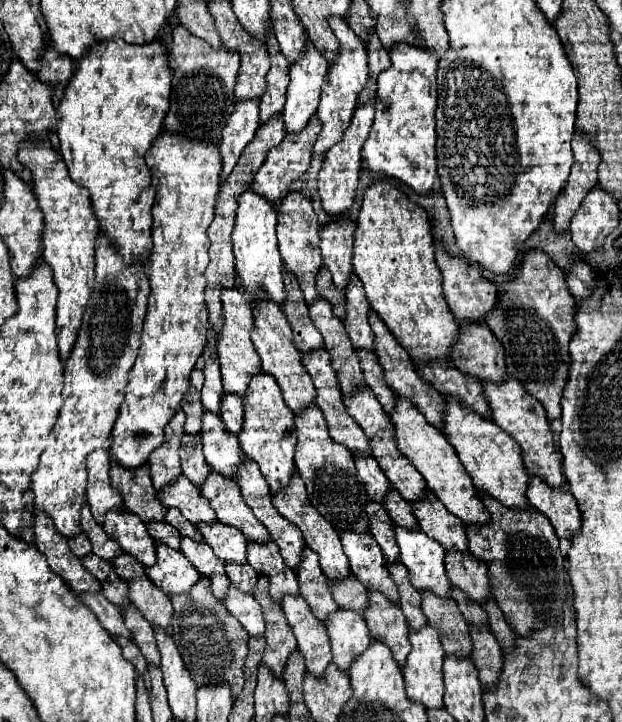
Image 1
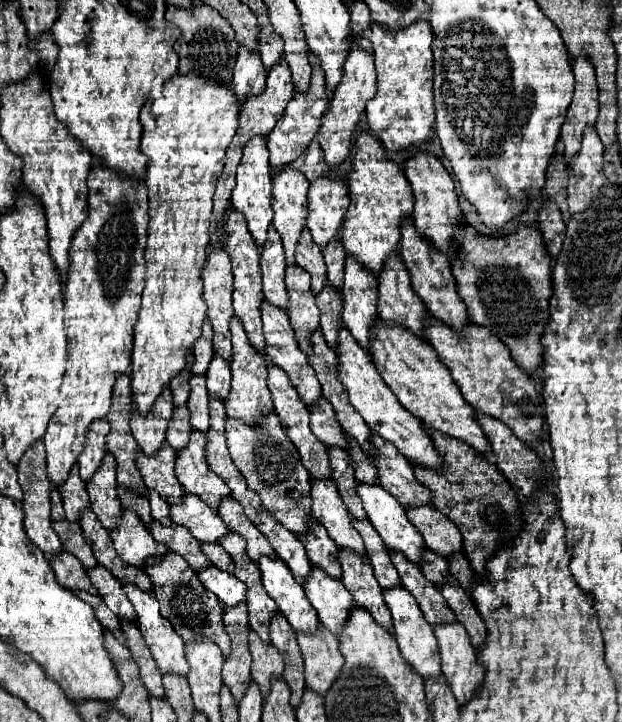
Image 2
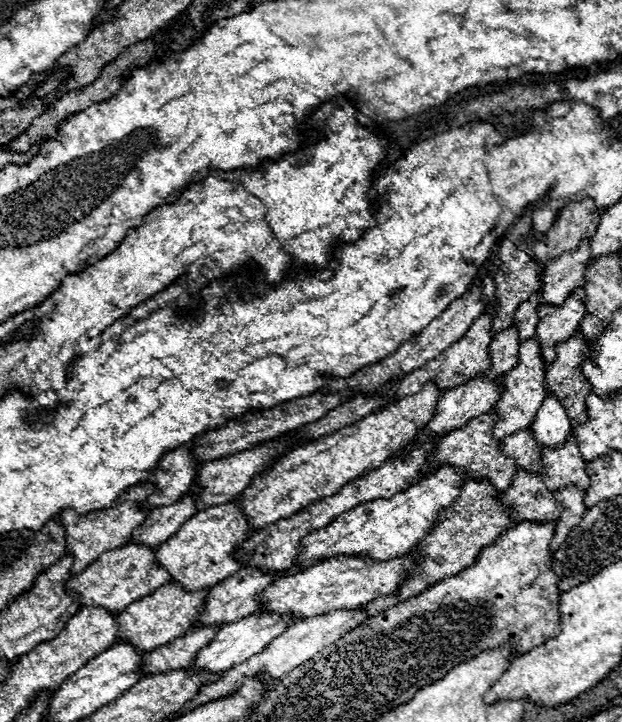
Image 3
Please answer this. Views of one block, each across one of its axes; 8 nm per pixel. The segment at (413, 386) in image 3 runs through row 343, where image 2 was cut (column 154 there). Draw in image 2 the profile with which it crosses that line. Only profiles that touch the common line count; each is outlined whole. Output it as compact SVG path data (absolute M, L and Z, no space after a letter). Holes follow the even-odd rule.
M164 442L162 450L154 454L154 458L146 458L142 452L136 458L136 466L144 478L144 484L150 490L156 490L170 506L182 504L182 486L174 474L174 462L176 462L176 452Z

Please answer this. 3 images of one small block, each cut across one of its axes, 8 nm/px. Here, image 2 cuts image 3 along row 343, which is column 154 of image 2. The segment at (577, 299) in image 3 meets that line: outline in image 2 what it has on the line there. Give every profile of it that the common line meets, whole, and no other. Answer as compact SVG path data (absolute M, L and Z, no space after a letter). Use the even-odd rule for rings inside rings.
M122 510L122 522L118 530L112 530L110 534L118 556L130 566L144 568L150 556L160 556L168 552L164 544L152 538L150 530L132 510Z

